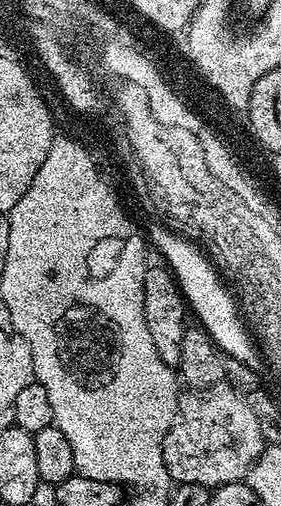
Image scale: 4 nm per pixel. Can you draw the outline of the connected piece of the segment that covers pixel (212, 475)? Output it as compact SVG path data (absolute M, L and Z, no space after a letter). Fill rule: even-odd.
M223 381L220 383L213 383L210 387L203 387L201 389L190 389L185 393L179 394L178 396L178 414L176 416L176 422L172 428L172 433L164 437L162 442L162 456L164 457L164 465L168 469L171 480L175 484L180 483L195 483L196 485L204 485L211 489L219 487L220 485L228 485L229 483L237 483L247 478L251 474L254 462L262 456L264 450L264 433L259 431L258 427L255 426L255 416L251 415L251 410L248 409L250 399L244 397L234 387L229 387L229 382Z

